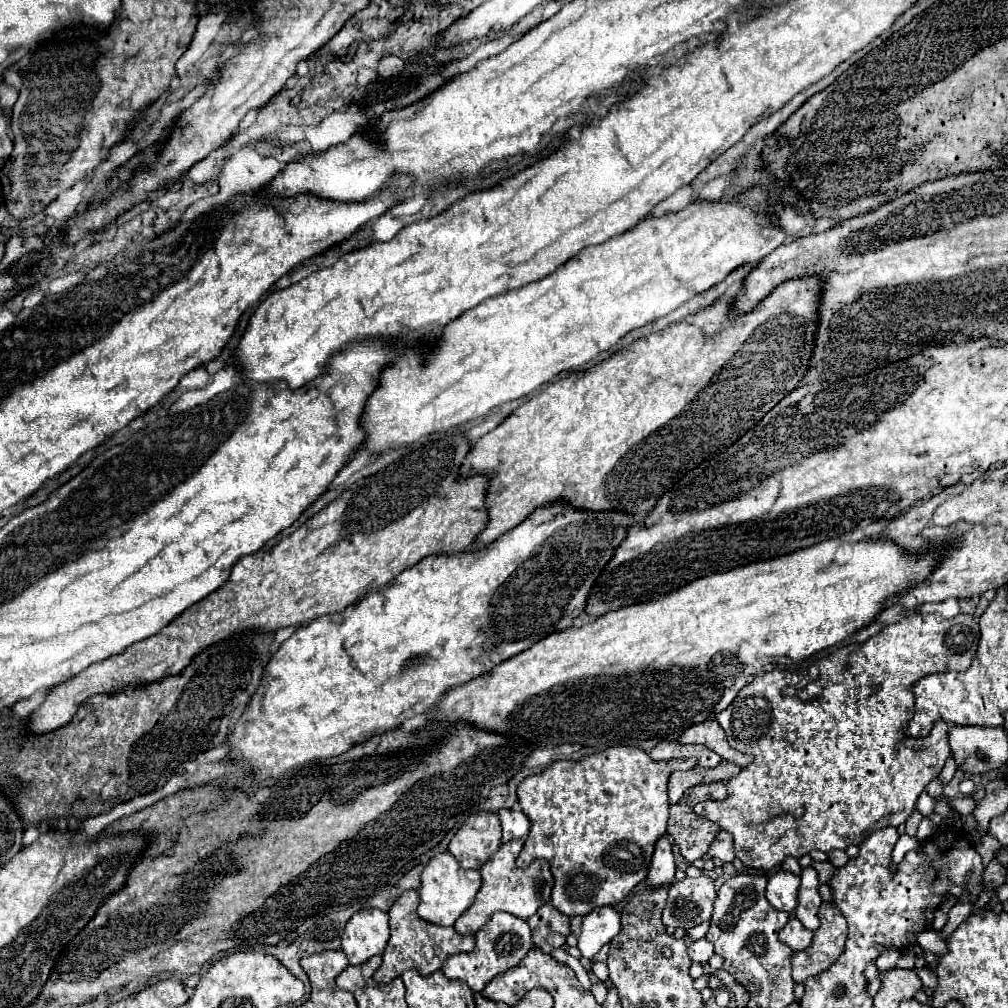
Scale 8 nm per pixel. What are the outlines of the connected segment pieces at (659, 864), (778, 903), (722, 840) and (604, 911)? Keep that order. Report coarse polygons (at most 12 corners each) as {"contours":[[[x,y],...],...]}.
{"contours":[[[666,833],[656,841],[646,883],[672,883],[676,865]],[[770,875],[766,899],[788,913],[798,905],[798,877]],[[720,831],[708,849],[710,857],[732,861],[732,837]],[[614,907],[590,911],[582,919],[578,949],[594,959],[620,933]]]}

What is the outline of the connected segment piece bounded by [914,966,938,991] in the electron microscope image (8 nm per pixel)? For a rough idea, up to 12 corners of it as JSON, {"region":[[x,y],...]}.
{"region":[[932,966],[921,969],[914,967],[924,987],[934,991],[937,976],[931,970]]}

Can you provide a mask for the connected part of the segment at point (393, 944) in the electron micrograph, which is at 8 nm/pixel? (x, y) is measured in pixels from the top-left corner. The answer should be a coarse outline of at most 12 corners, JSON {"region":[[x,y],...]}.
{"region":[[418,891],[390,907],[390,941],[374,981],[438,971],[474,949],[472,935],[428,923]]}

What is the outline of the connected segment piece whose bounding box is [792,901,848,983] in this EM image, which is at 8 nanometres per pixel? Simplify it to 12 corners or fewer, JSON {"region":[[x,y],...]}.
{"region":[[822,903],[812,945],[792,957],[792,979],[828,969],[846,943],[846,919]]}

